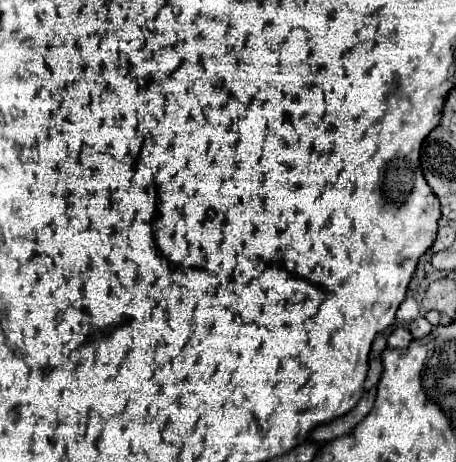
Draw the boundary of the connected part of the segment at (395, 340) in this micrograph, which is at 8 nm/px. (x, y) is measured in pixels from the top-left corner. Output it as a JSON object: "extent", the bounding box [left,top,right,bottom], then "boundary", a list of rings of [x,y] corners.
{"extent":[388,325,412,347],"boundary":[[[398,325],[390,335],[388,335],[388,347],[408,347],[412,341],[410,331],[404,325]]]}

